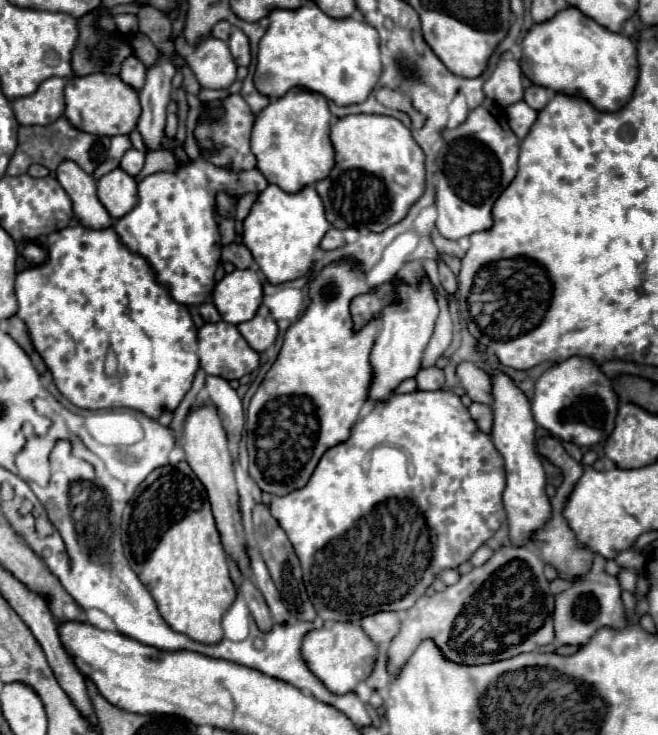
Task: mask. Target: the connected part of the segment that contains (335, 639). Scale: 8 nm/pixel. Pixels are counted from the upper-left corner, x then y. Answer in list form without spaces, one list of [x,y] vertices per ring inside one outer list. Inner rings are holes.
[[[329,622],[321,630],[311,630],[303,640],[303,656],[309,670],[335,694],[353,692],[355,686],[373,672],[377,652],[377,644],[365,636],[365,630],[349,622]]]

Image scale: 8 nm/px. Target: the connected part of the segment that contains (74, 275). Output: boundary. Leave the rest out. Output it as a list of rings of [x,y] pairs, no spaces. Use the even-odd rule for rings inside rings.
[[[67,226],[59,232],[53,232],[47,236],[47,258],[37,264],[37,266],[29,266],[25,270],[21,270],[17,274],[17,282],[15,282],[15,294],[17,294],[17,302],[19,302],[19,310],[17,316],[27,324],[31,340],[35,350],[41,354],[41,358],[45,360],[47,368],[53,374],[55,386],[59,388],[59,392],[73,402],[79,408],[87,408],[87,410],[103,410],[103,408],[131,408],[131,410],[141,410],[143,414],[147,414],[149,418],[159,418],[163,410],[175,410],[179,406],[179,402],[183,400],[183,396],[187,394],[187,390],[191,388],[193,376],[199,370],[199,356],[197,356],[197,328],[193,324],[193,318],[187,310],[187,306],[177,304],[171,296],[169,290],[157,282],[153,268],[149,266],[149,262],[131,252],[117,236],[115,228],[101,228],[101,230],[93,230],[93,228],[85,228],[85,226]],[[113,346],[117,358],[119,358],[119,376],[105,376],[103,374],[103,362],[105,362],[105,354],[107,348]]]

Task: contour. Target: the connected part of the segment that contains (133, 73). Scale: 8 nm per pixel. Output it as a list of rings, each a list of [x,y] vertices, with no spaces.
[[[129,56],[121,62],[121,78],[123,82],[127,82],[129,86],[133,86],[135,90],[141,90],[143,88],[143,82],[145,82],[145,64],[137,58],[137,56]]]

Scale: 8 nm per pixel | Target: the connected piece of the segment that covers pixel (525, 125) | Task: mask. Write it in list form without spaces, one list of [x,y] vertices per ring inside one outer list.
[[[517,102],[517,104],[509,106],[505,110],[505,114],[507,114],[509,128],[515,132],[515,136],[519,140],[523,140],[529,134],[533,122],[537,120],[537,112],[533,108],[529,108],[525,102]]]

